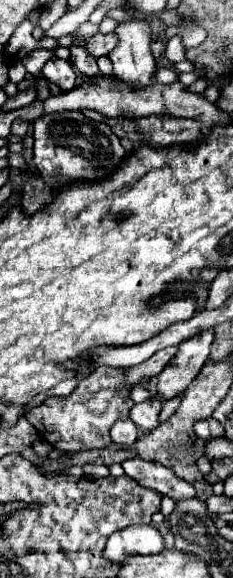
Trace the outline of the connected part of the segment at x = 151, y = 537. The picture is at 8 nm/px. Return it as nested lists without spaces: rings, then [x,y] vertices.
[[[127,526],[115,532],[105,548],[105,558],[123,562],[135,554],[159,554],[163,552],[163,536],[153,526]]]

